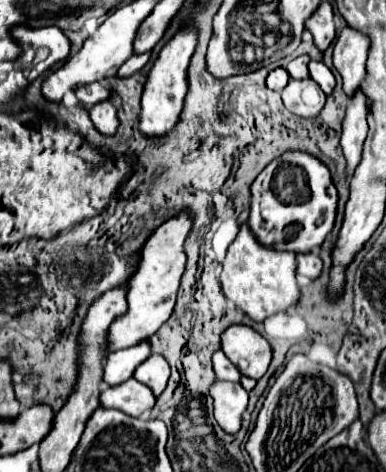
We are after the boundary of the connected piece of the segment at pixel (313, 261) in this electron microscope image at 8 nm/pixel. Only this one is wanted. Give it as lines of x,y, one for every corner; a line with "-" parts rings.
305,253
297,255
297,273
305,275
309,279
319,279
319,273
323,269
323,261
317,253

